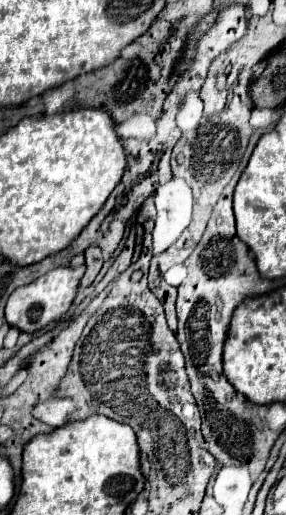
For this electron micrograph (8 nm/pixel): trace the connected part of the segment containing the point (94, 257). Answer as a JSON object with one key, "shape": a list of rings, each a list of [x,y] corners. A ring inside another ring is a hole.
{"shape":[[[88,247],[86,253],[84,253],[84,257],[86,257],[86,273],[84,273],[82,281],[80,281],[80,287],[82,287],[82,289],[86,289],[86,287],[92,285],[92,281],[96,279],[96,275],[100,273],[100,269],[102,269],[102,265],[104,265],[102,251],[100,251],[100,249]]]}

